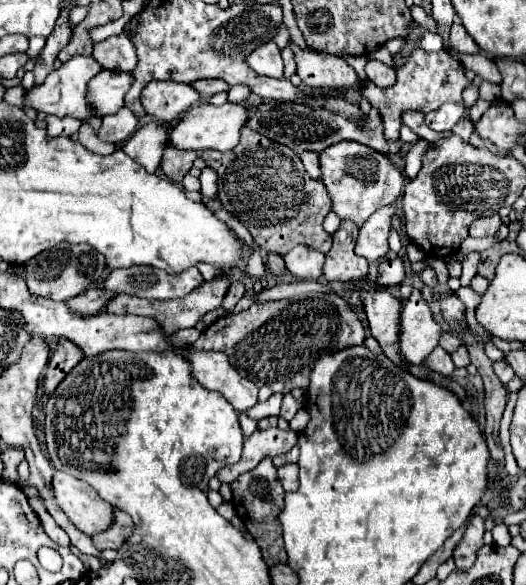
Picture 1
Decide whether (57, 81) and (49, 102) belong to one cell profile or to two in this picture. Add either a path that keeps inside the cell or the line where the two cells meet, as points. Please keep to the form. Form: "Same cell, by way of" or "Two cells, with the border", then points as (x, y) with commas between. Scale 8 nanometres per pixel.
Same cell, by way of (47, 90)

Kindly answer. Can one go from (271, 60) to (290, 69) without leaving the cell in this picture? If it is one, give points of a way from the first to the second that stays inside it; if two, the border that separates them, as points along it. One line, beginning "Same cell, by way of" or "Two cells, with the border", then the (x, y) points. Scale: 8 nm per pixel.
Two cells, with the border (281, 51), (284, 63), (283, 79)

